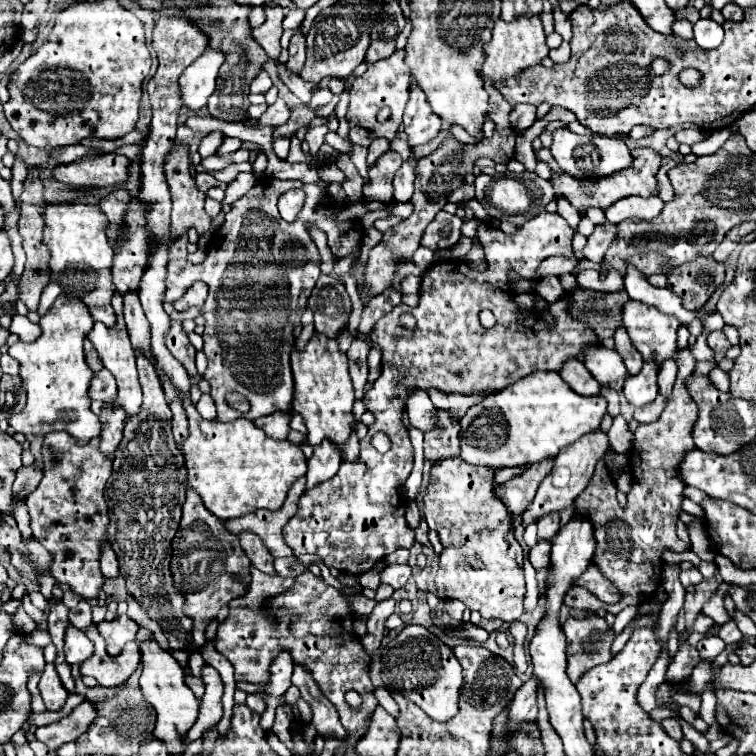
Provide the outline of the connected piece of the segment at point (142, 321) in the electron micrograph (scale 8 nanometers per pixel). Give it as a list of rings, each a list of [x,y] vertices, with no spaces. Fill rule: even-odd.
[[[130,290],[122,298],[124,298],[124,320],[126,320],[126,326],[128,326],[132,348],[138,348],[138,344],[142,344],[142,348],[146,348],[146,356],[150,356],[150,348],[148,348],[150,324],[146,324],[146,316],[142,312],[138,292]]]

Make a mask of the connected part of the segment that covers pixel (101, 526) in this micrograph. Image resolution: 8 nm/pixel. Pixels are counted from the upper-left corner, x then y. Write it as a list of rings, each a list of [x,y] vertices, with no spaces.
[[[52,432],[46,436],[42,444],[44,456],[44,478],[38,488],[26,498],[32,536],[54,556],[52,576],[56,582],[68,584],[70,590],[80,594],[82,598],[96,598],[98,588],[104,584],[104,576],[100,572],[100,542],[106,542],[106,526],[108,526],[108,508],[104,500],[104,484],[112,474],[112,462],[106,460],[98,452],[98,440],[90,440],[84,446],[74,444],[66,432]]]

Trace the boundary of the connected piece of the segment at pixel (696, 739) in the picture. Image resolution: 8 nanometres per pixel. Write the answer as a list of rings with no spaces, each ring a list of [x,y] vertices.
[[[680,720],[680,726],[682,726],[682,732],[684,732],[684,738],[688,738],[700,752],[708,752],[708,738],[704,738],[704,734],[698,734],[688,722]]]

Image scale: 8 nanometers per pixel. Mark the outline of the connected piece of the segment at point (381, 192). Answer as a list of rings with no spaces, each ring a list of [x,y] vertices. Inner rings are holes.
[[[394,150],[384,152],[372,166],[368,166],[368,182],[362,188],[362,198],[376,200],[382,204],[392,202],[392,178],[402,166],[400,154]]]

